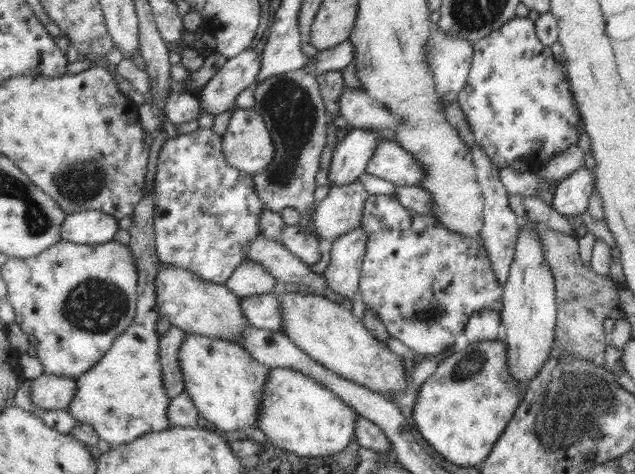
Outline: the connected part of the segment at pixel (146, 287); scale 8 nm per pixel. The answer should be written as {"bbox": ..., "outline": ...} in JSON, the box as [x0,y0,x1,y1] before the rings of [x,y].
{"bbox":[65,188,171,445],"outline":[[[153,188],[151,195],[146,195],[144,191],[144,195],[132,212],[132,224],[128,229],[130,234],[128,247],[134,256],[138,274],[135,316],[131,321],[131,325],[119,337],[115,338],[110,350],[90,370],[76,378],[77,392],[75,400],[69,404],[68,408],[65,408],[70,411],[71,416],[74,416],[78,422],[90,424],[95,429],[97,436],[111,445],[127,444],[147,433],[170,428],[167,409],[171,404],[171,399],[167,397],[167,391],[163,387],[163,369],[161,369],[161,357],[159,357],[160,336],[157,332],[157,321],[161,316],[158,311],[154,280],[159,272],[161,262],[155,248],[153,222],[155,201],[152,195]]]}

